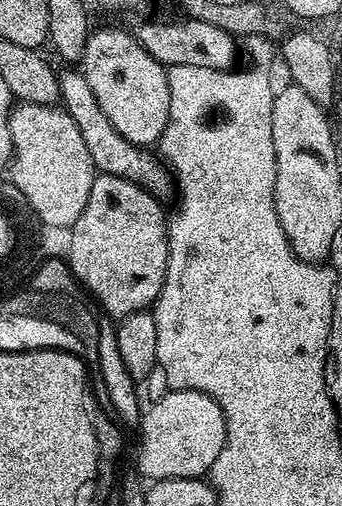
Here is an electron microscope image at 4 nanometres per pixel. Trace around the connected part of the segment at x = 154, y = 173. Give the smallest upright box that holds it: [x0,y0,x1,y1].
[58,68,174,196]

